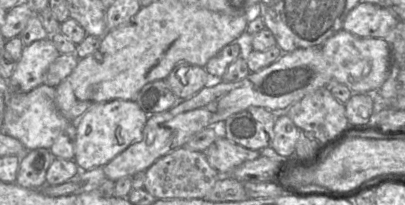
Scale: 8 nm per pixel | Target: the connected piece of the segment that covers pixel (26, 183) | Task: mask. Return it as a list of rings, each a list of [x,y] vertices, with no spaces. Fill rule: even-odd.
[[[49,149],[26,151],[20,157],[16,183],[26,189],[40,189],[46,185],[46,172],[56,158]]]

